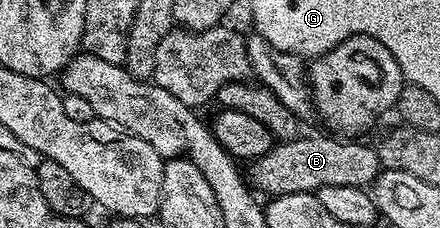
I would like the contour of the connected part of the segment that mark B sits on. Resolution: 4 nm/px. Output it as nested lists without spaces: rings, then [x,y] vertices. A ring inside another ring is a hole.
[[[300,135],[297,140],[276,143],[261,158],[250,161],[250,183],[256,193],[274,198],[298,192],[318,193],[325,186],[357,186],[367,188],[379,177],[379,153],[367,144],[354,144],[351,138]],[[339,139],[339,140],[334,140]],[[255,183],[255,184],[254,184]]]

